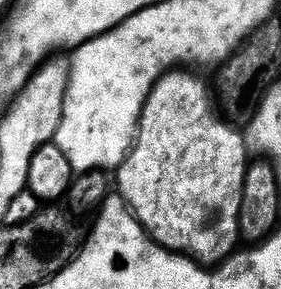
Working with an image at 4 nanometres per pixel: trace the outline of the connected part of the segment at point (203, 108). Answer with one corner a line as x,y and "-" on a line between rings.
168,73
159,80
157,86
151,91
151,95
147,98
147,104
143,106
143,112
139,118
139,129
135,133
135,144
131,146
131,152
127,154
125,161
117,169
117,176
119,175
117,191
118,194
123,196
123,201
127,204
131,214
138,219
144,231
155,242
160,243
168,251
175,252
176,255
185,255
188,259
194,259
200,265
218,265
233,254
237,247
235,242
240,242
241,239
239,233
239,214
241,213
243,186
245,185
245,177
247,176
249,166
249,158
247,159
249,147
240,132
238,135
229,124
222,123
211,112
211,95
207,92
206,85
197,79
185,75
188,74

